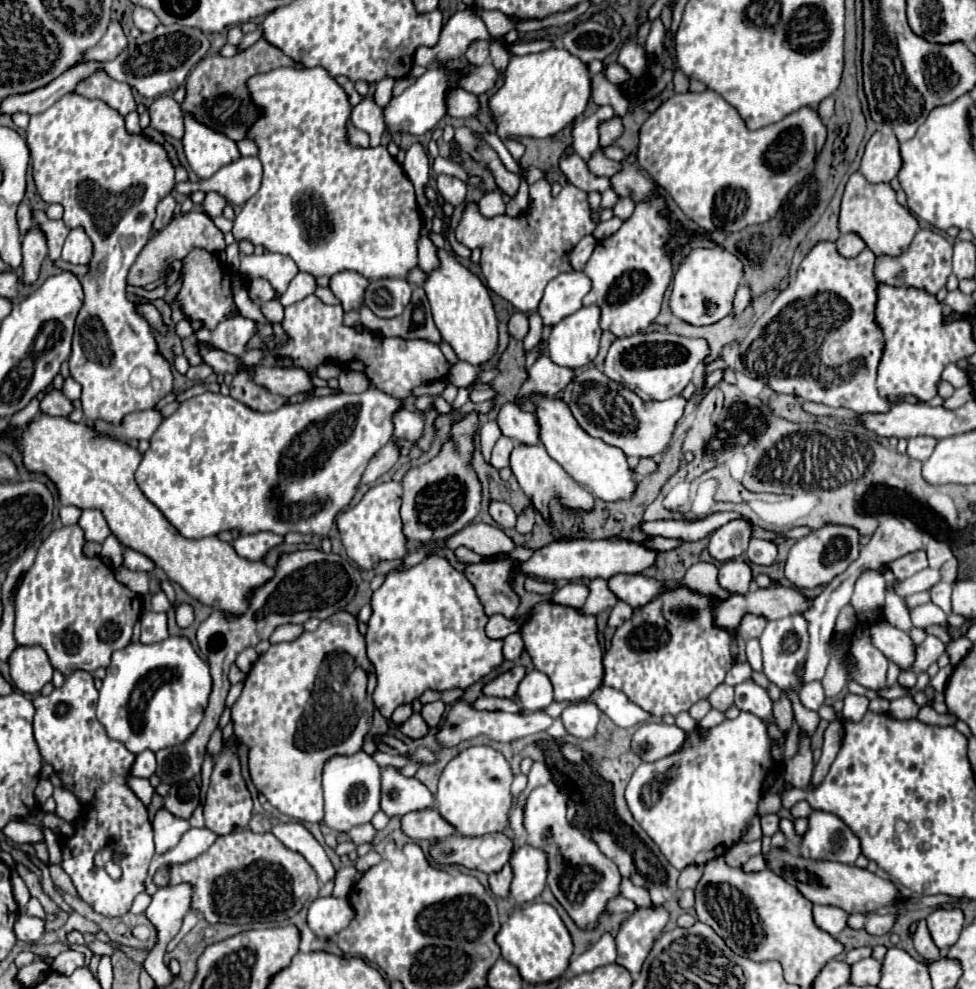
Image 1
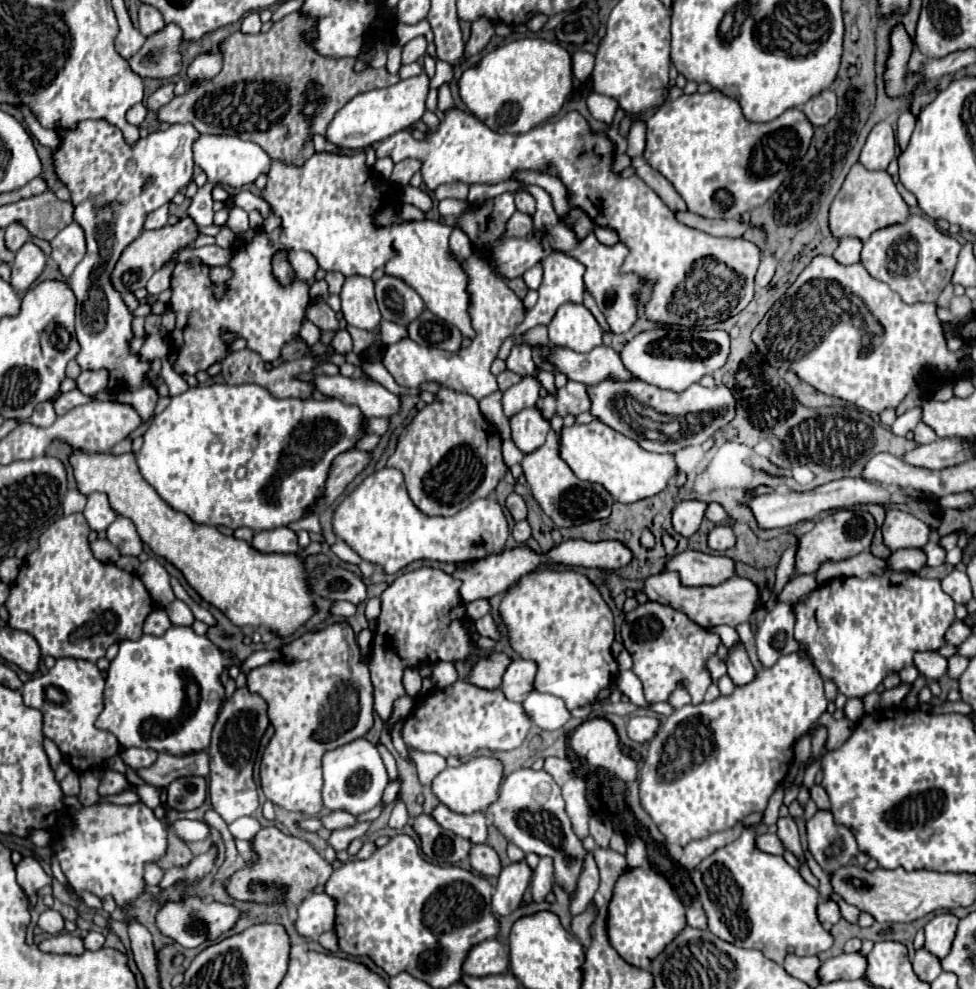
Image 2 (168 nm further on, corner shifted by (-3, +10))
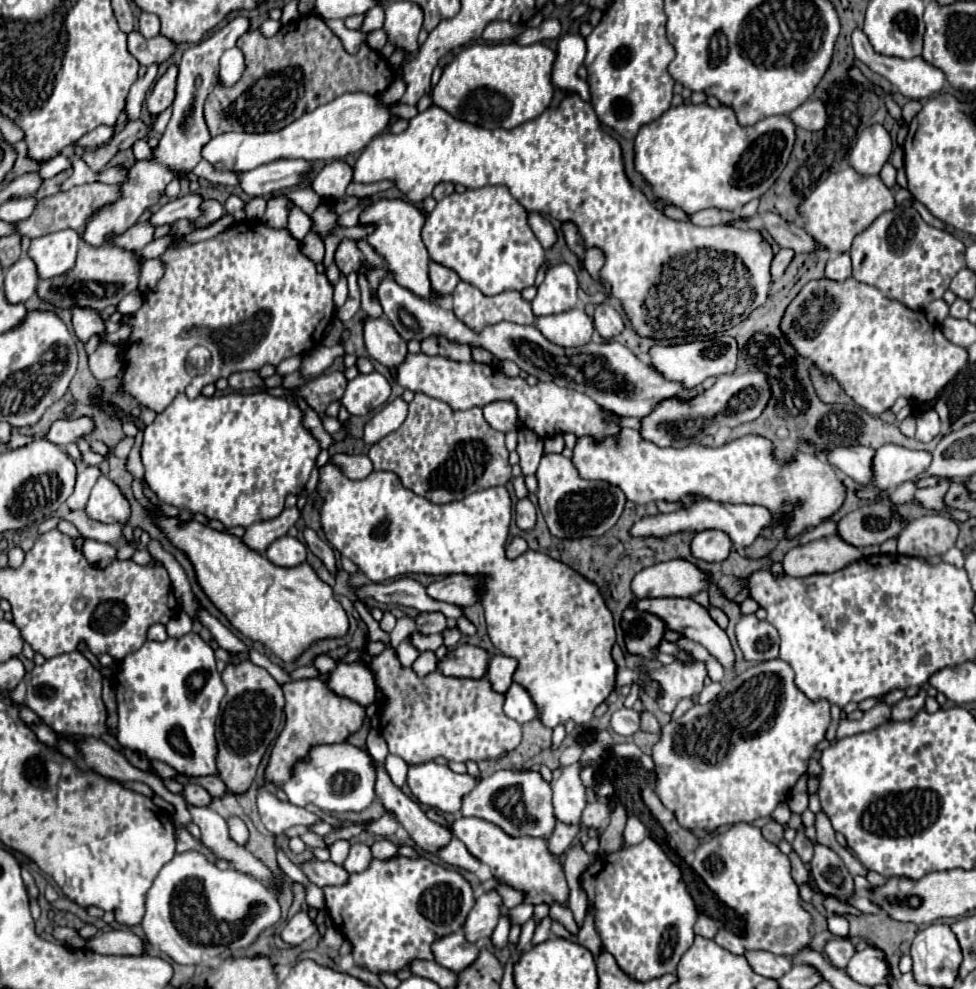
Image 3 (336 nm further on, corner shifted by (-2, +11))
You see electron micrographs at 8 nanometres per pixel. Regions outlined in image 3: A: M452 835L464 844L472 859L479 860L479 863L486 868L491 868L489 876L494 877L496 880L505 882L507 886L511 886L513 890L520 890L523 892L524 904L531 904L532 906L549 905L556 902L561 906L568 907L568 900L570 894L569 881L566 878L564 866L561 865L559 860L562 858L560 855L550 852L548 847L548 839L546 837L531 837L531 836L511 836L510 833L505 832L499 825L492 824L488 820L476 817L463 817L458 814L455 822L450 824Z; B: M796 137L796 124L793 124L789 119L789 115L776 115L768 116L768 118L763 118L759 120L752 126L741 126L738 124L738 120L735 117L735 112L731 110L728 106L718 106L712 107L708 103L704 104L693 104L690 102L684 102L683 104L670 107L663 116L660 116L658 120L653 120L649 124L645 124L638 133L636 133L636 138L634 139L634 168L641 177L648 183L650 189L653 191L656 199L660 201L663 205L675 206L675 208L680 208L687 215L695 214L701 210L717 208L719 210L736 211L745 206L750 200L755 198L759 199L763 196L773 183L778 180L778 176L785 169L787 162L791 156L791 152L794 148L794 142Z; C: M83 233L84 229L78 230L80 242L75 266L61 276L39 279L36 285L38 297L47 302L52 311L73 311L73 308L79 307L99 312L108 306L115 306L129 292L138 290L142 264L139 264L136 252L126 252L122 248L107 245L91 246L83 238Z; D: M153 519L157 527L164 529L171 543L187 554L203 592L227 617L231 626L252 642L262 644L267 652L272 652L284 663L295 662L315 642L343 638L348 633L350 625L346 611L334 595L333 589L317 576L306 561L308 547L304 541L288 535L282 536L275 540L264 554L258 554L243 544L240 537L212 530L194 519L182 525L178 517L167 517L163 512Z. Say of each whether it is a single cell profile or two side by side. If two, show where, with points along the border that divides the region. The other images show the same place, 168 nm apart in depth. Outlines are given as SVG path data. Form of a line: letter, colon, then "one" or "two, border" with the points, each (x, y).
A: one
B: one
C: one
D: two, border (263, 555), (280, 567), (293, 567), (306, 561)

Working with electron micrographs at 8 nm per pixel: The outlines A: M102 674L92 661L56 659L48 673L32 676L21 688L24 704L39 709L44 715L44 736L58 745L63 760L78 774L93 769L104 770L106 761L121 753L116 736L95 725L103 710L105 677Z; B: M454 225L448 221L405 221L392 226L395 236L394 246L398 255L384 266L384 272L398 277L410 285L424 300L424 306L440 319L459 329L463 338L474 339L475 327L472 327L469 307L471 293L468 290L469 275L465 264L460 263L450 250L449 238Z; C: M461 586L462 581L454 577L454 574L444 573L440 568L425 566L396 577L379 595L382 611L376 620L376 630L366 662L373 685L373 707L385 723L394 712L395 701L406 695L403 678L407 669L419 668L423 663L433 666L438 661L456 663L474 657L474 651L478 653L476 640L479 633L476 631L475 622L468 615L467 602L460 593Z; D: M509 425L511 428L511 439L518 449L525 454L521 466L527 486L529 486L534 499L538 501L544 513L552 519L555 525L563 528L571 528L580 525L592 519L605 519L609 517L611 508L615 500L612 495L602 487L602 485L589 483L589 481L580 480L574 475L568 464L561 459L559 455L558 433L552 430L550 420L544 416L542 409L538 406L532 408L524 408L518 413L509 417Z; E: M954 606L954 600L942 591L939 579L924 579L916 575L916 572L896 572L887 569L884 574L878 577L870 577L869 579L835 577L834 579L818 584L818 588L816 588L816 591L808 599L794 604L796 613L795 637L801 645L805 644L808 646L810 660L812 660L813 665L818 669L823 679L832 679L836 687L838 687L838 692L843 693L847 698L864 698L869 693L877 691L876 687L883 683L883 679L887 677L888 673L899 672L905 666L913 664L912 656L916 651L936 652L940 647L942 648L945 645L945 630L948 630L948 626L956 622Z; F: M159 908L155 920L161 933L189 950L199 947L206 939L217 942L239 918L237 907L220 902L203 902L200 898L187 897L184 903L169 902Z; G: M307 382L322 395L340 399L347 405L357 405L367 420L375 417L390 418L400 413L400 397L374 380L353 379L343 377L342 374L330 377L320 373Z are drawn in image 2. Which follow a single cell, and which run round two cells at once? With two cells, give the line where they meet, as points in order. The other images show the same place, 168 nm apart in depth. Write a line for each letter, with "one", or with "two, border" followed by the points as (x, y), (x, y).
A: one
B: one
C: one
D: two, border (551, 429), (545, 436), (543, 443), (524, 453)
E: one
F: one
G: one

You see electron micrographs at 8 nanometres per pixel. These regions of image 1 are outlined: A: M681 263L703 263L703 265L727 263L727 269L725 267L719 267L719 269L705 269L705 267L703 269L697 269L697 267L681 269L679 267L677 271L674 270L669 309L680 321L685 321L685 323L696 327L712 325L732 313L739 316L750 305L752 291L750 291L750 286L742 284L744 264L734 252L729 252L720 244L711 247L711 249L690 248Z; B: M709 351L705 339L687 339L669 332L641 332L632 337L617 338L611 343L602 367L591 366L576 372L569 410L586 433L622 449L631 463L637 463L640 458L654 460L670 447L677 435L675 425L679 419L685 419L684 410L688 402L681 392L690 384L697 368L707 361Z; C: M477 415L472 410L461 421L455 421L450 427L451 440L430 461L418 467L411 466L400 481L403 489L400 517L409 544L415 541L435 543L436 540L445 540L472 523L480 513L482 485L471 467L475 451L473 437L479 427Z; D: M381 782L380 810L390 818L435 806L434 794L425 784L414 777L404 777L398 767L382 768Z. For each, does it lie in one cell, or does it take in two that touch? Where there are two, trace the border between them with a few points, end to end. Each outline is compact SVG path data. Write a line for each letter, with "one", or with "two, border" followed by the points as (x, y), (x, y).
A: two, border (741, 283), (733, 296), (733, 312)
B: two, border (601, 367), (615, 382), (619, 382), (646, 401), (664, 400), (673, 396), (680, 396)
C: one
D: one

